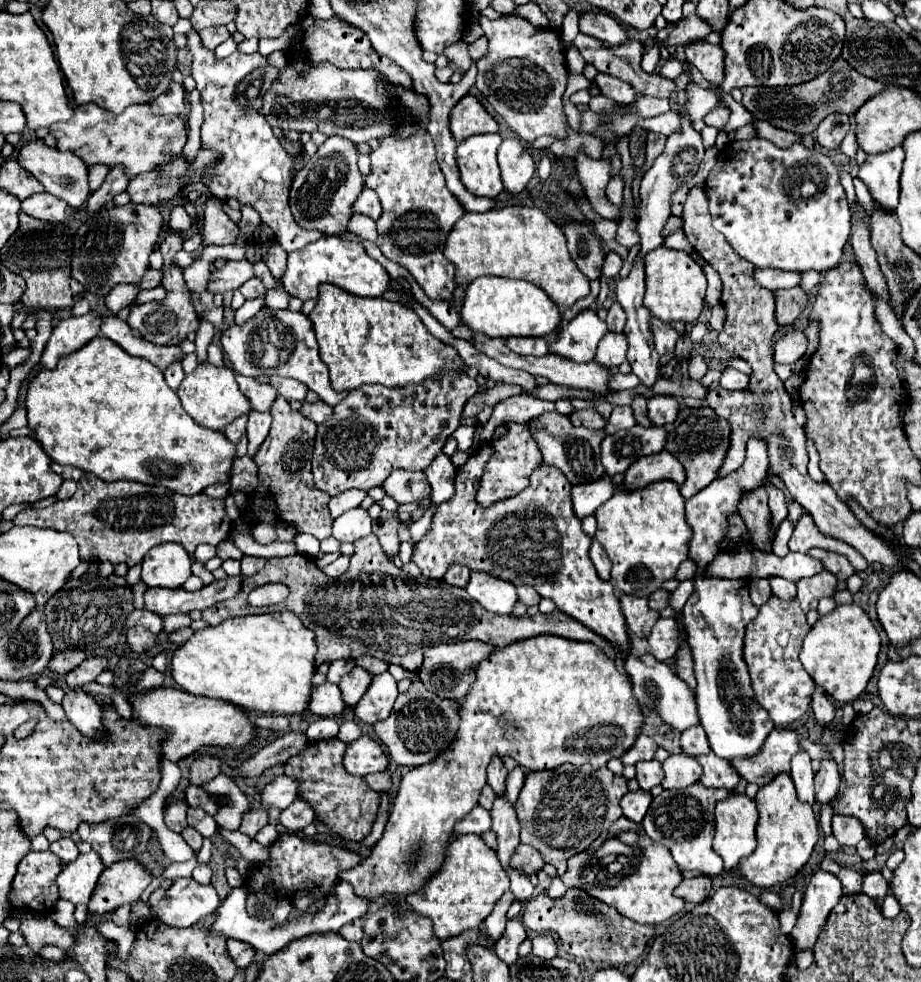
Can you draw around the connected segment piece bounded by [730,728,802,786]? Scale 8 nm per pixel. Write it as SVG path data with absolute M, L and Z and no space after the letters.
M774 728L756 758L740 758L740 762L730 764L746 782L766 786L778 772L790 772L790 758L802 750L798 744L800 738L802 736L792 730Z

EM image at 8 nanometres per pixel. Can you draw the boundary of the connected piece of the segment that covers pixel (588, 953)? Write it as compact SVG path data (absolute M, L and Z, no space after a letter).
M568 890L564 898L552 900L548 894L538 894L526 902L522 924L534 934L552 934L560 938L562 948L578 960L604 960L610 964L628 964L646 952L654 926L636 924L618 914L612 906L590 898L584 890Z

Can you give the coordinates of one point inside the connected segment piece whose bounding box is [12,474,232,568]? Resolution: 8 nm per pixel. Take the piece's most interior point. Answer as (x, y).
(116, 521)

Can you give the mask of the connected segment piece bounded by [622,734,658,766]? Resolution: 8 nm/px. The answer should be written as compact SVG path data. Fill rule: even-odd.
M638 734L632 748L628 752L624 752L622 762L628 766L628 764L636 764L640 760L652 760L656 750L658 750L658 746L656 746L656 742L652 738L648 738L644 734Z

